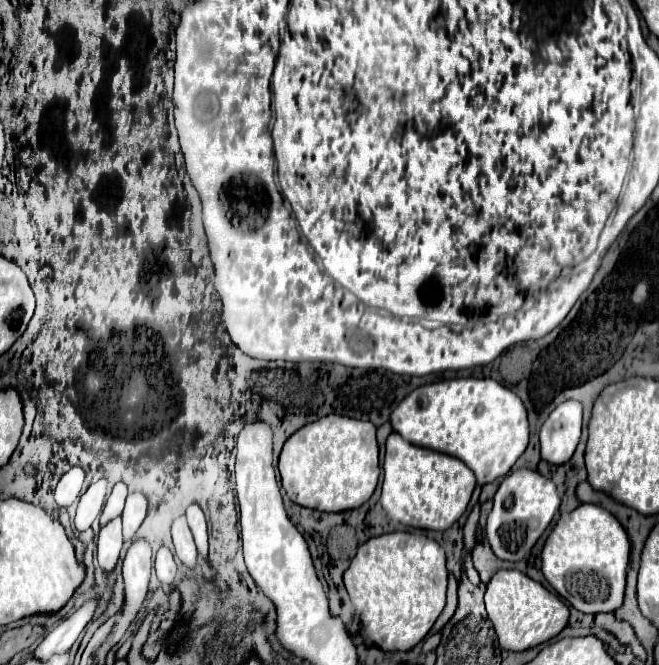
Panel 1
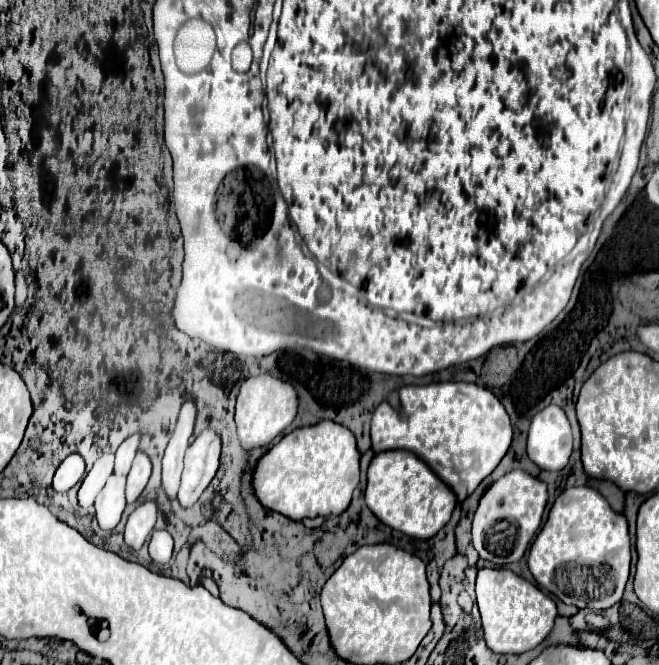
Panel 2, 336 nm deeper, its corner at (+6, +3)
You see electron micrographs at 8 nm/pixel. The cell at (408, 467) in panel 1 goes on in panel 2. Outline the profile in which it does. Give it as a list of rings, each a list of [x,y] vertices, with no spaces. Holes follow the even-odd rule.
[[[391,450],[381,452],[371,460],[367,470],[365,502],[385,526],[411,538],[427,540],[449,522],[457,500],[451,488],[445,486],[421,458],[417,458],[413,452]]]

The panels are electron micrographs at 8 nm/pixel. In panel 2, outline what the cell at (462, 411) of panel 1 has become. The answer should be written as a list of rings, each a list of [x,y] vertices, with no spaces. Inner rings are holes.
[[[437,382],[429,386],[405,386],[399,390],[401,408],[395,410],[387,402],[381,402],[371,418],[371,450],[375,454],[387,450],[409,450],[417,454],[431,470],[455,492],[457,500],[463,502],[475,492],[475,488],[495,470],[505,456],[513,430],[503,404],[487,388],[465,382]]]

